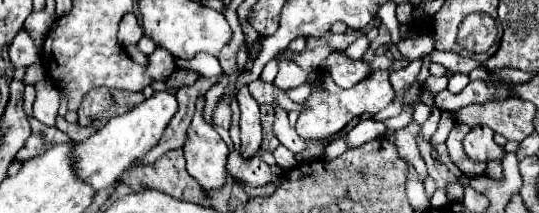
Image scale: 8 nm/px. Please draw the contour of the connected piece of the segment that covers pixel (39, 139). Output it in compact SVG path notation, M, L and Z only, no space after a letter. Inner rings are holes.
M28 117L28 120L31 122L33 134L17 154L17 158L23 160L23 162L29 160L29 158L37 158L37 156L45 154L45 150L53 148L55 144L65 144L65 142L71 140L65 132L61 132L57 128L51 128L51 126L45 126L35 117Z

